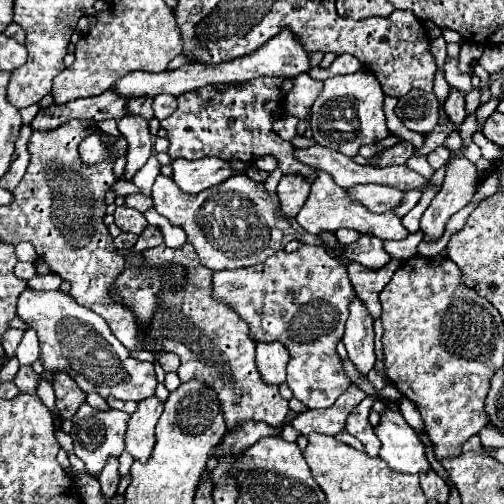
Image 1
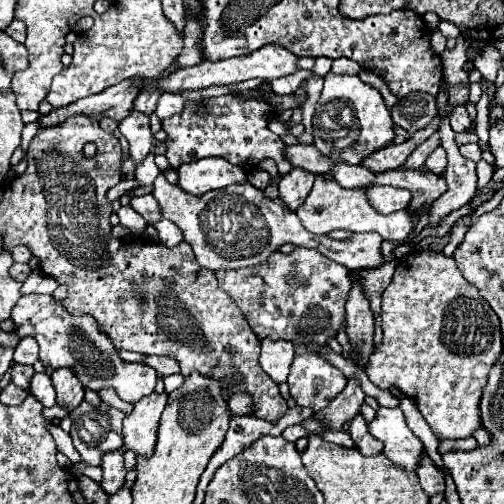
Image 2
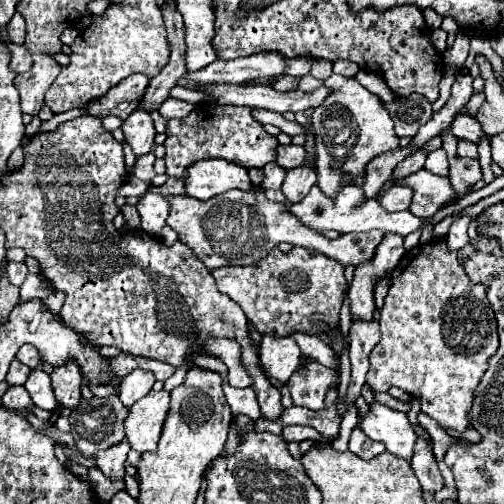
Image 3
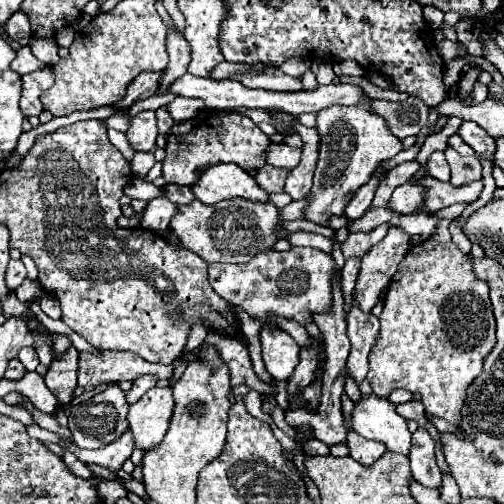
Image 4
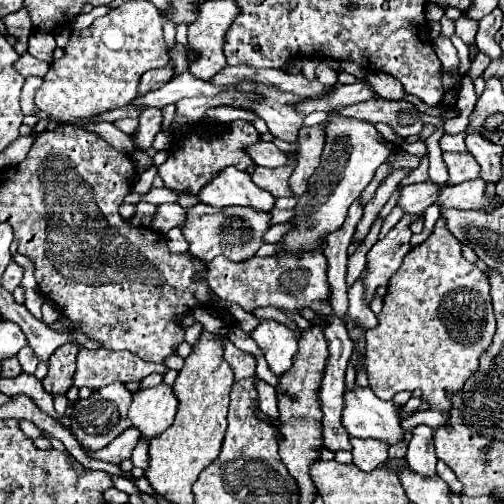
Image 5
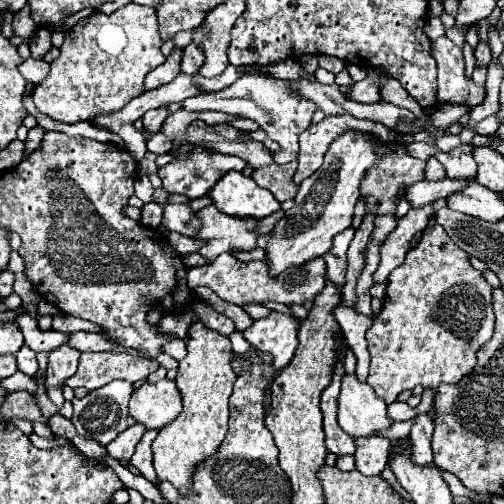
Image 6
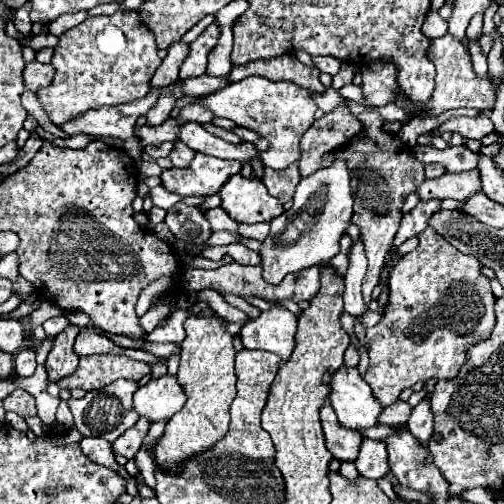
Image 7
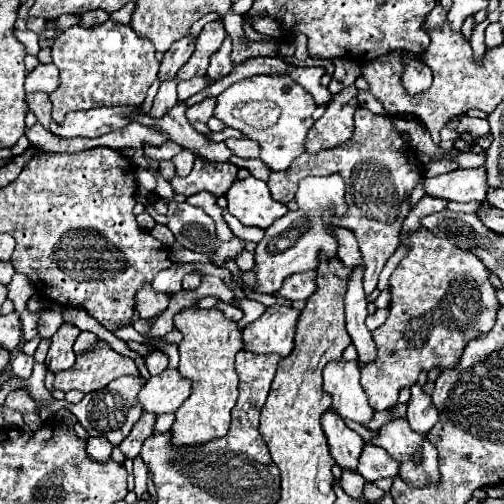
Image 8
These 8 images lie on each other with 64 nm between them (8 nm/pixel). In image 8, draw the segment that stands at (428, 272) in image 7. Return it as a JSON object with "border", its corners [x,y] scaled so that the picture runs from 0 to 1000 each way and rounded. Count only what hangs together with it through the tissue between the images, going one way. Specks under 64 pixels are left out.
{"border":[[[845,452],[821,460],[798,484],[810,484],[813,500],[798,512],[774,548],[774,627],[754,651],[738,659],[750,702],[738,722],[718,730],[718,766],[742,813],[766,813],[790,802],[790,778],[802,766],[825,762],[837,738],[853,738],[857,730],[869,730],[873,738],[901,730],[913,718],[913,698],[925,690],[925,683],[976,655],[984,615],[992,607],[980,583],[980,567],[968,560],[968,532],[940,504],[881,480]]]}

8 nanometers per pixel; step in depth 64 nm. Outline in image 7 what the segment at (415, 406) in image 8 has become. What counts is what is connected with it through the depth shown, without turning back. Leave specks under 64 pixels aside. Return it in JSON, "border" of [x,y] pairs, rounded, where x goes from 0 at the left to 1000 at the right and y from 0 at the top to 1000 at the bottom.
{"border":[[[837,794],[825,810],[817,810],[817,825],[810,833],[810,853],[817,857],[817,865],[845,885],[853,865],[857,865],[857,813],[853,813],[853,798]]]}

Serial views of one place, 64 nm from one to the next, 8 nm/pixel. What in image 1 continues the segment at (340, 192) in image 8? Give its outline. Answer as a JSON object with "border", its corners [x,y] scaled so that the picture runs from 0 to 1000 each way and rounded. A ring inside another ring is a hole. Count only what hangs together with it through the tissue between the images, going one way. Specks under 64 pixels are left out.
{"border":[[[730,139],[647,155],[643,179],[627,194],[619,210],[619,230],[615,230],[615,254],[619,254],[623,278],[635,290],[651,290],[687,306],[690,313],[706,310],[718,286],[762,278],[774,266],[766,254],[758,206],[762,206],[762,183],[754,175],[754,163]],[[706,234],[710,234],[710,254],[706,254]]]}

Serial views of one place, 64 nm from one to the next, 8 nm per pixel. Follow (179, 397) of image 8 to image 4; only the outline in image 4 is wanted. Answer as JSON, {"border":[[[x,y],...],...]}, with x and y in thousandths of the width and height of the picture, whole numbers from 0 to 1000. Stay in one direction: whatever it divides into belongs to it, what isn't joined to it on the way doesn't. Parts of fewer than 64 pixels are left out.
{"border":[[[302,770],[278,798],[266,798],[254,817],[254,841],[270,889],[298,893],[325,869],[333,837],[341,825],[341,774],[337,770]]]}

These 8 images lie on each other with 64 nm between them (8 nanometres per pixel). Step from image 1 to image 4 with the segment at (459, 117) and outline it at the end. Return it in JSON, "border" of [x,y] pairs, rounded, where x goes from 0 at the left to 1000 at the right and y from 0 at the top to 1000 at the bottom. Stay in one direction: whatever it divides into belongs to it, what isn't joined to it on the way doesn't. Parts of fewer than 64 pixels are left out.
{"border":[[[921,238],[917,246],[913,246],[913,254],[909,254],[909,270],[925,282],[925,286],[933,286],[940,298],[944,298],[944,306],[960,306],[964,313],[980,313],[980,274],[972,274],[944,242],[933,242],[933,238]]]}

